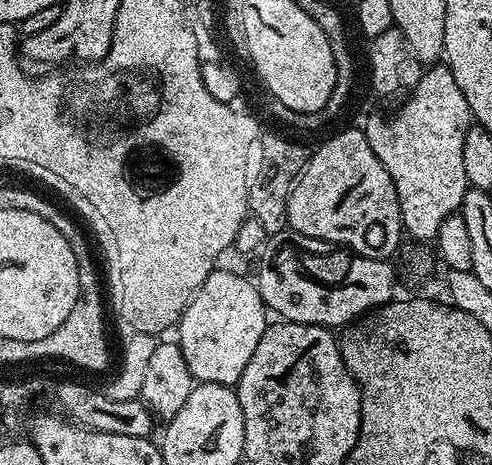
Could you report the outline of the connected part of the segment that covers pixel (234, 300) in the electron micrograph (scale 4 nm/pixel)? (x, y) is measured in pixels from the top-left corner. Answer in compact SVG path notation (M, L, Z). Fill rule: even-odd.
M215 268L204 280L204 284L194 293L194 299L188 304L186 311L176 327L176 341L184 352L184 360L188 360L188 368L198 382L211 382L234 386L240 380L244 368L248 368L248 360L252 360L252 352L256 352L256 344L260 344L260 336L264 336L268 325L268 311L262 302L257 285L250 282L242 274L233 274L230 270Z

